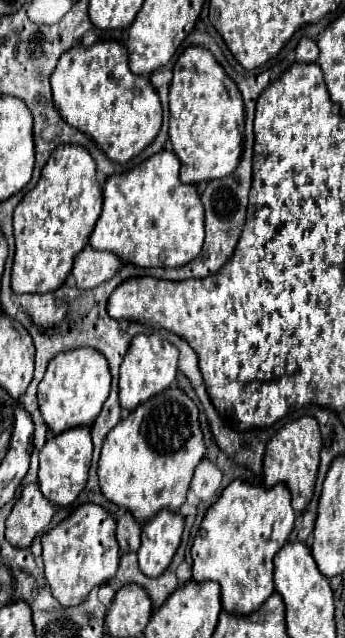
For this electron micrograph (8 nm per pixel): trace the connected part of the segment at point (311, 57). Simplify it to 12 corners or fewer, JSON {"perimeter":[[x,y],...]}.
{"perimeter":[[301,39],[295,55],[299,63],[315,63],[319,47],[313,39]]}

